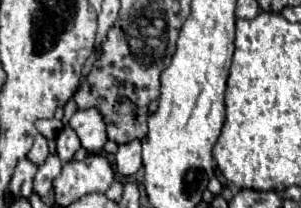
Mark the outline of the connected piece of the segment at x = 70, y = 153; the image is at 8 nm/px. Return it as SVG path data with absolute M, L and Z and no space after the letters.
M65 126L57 136L57 154L61 162L69 162L79 148L81 148L81 140L77 138L77 134L73 134L73 128Z

